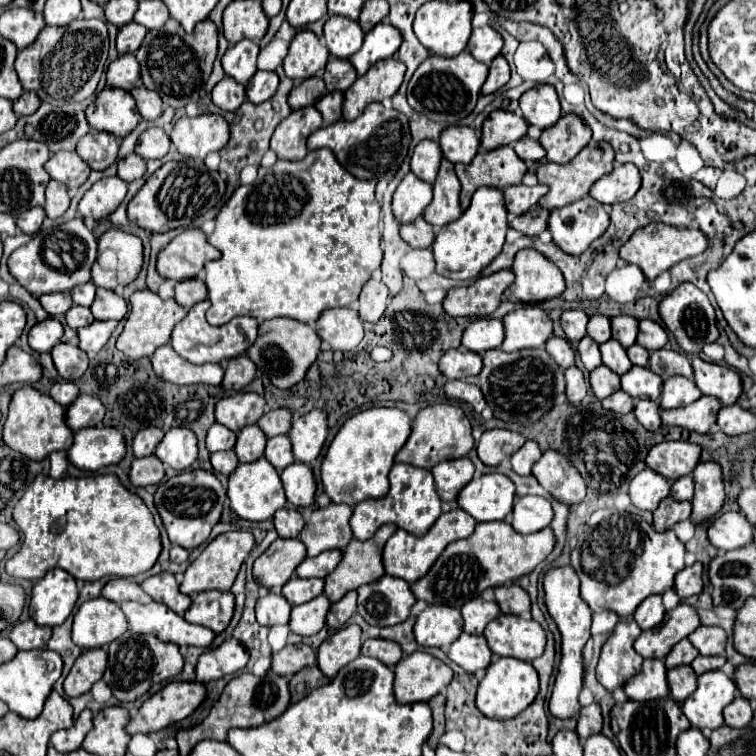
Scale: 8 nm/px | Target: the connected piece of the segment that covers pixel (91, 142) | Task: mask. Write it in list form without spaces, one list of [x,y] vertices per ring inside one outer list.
[[[90,131],[80,139],[76,153],[88,163],[90,169],[104,171],[118,157],[118,141],[114,135],[102,131]]]

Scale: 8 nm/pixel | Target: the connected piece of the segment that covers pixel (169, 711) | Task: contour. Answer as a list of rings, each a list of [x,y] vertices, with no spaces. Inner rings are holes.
[[[172,681],[142,703],[136,717],[130,719],[126,731],[154,733],[170,723],[178,723],[192,715],[206,699],[206,685],[198,681]]]

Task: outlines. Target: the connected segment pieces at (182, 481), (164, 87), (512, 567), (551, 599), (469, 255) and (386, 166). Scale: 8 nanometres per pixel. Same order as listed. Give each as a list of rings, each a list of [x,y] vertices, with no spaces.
[[[198,469],[198,471],[184,471],[160,483],[154,493],[154,503],[164,521],[170,541],[184,549],[194,549],[210,537],[212,527],[220,521],[224,497],[226,497],[226,489],[218,481],[218,477],[210,471]]]
[[[168,19],[162,29],[148,31],[136,53],[136,59],[142,69],[144,87],[156,91],[162,97],[164,105],[172,109],[182,109],[188,103],[198,101],[200,91],[204,89],[212,73],[212,63],[216,59],[216,35],[218,29],[210,19],[198,23],[192,33],[186,33],[176,19]]]
[[[506,521],[478,523],[470,537],[452,541],[452,545],[444,549],[442,557],[436,559],[432,569],[420,577],[420,581],[412,583],[412,593],[428,605],[452,605],[458,609],[460,603],[478,597],[488,587],[512,583],[514,579],[528,575],[552,553],[552,549],[554,533],[550,527],[544,527],[532,535],[520,535]]]
[[[570,565],[548,569],[542,579],[544,593],[546,593],[546,607],[554,623],[558,625],[558,631],[562,635],[562,659],[558,665],[558,675],[554,681],[552,697],[548,703],[548,709],[558,719],[570,719],[578,717],[580,703],[578,693],[582,689],[582,649],[586,641],[590,639],[590,623],[592,623],[592,611],[580,597],[580,581],[576,577],[576,571]]]
[[[480,187],[474,193],[468,211],[464,211],[462,217],[444,225],[436,233],[436,239],[432,243],[436,273],[460,281],[476,279],[480,271],[502,251],[506,231],[508,231],[508,221],[506,221],[506,205],[502,191],[492,187]]]
[[[370,103],[356,121],[336,121],[328,127],[318,129],[308,137],[308,149],[328,147],[344,169],[358,179],[386,179],[390,181],[404,161],[410,145],[408,117],[394,109],[382,107],[382,103]]]

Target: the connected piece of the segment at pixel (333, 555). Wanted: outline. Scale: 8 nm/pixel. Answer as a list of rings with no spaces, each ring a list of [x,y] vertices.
[[[334,549],[334,551],[324,551],[316,557],[308,557],[300,563],[300,567],[296,567],[296,575],[300,579],[310,579],[310,577],[326,577],[328,573],[332,573],[336,569],[336,565],[342,559],[342,551]]]

